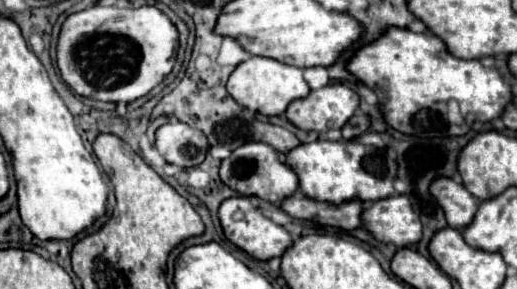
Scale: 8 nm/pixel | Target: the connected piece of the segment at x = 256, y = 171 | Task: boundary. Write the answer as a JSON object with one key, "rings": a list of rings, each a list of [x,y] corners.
{"rings":[[[245,143],[237,147],[227,159],[223,159],[219,177],[239,195],[257,195],[269,203],[279,203],[281,199],[293,195],[299,189],[299,181],[293,169],[281,163],[277,151],[265,143]]]}

